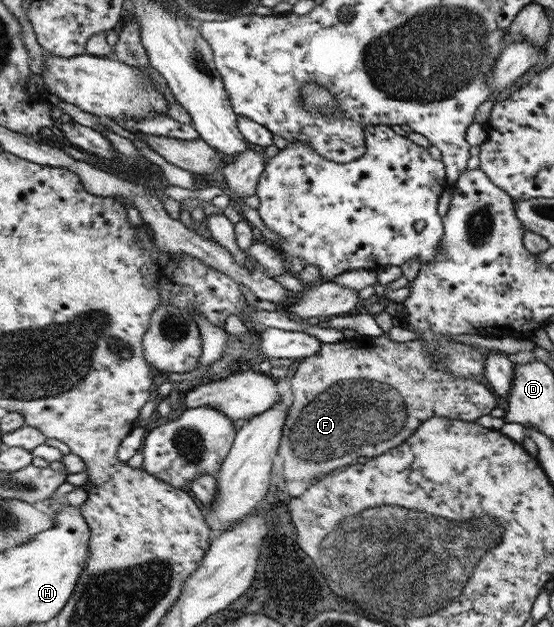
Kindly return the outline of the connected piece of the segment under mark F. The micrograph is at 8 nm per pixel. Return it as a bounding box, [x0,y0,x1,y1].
[279,335,496,484]

